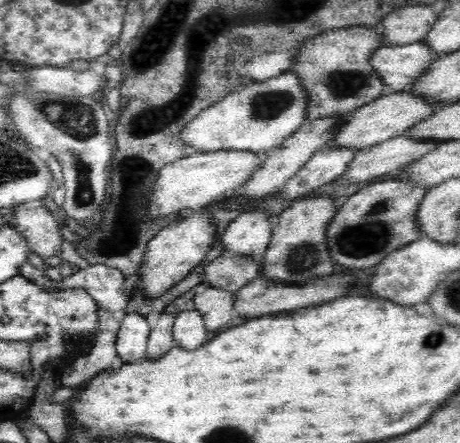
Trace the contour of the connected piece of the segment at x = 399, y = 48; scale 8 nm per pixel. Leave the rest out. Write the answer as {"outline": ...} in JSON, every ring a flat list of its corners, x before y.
{"outline":[[409,43,407,45,381,45,373,50,370,64,377,77,390,91,409,91,409,87,429,69,428,65,441,53,434,53,428,45]]}

